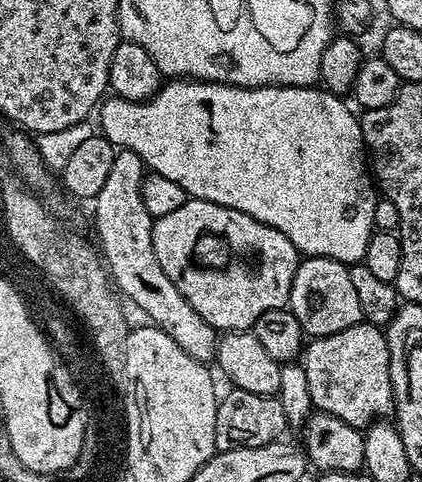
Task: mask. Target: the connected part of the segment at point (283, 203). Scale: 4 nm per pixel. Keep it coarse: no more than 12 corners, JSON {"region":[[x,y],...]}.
{"region":[[169,79],[100,132],[190,198],[364,262],[379,200],[324,87]]}

